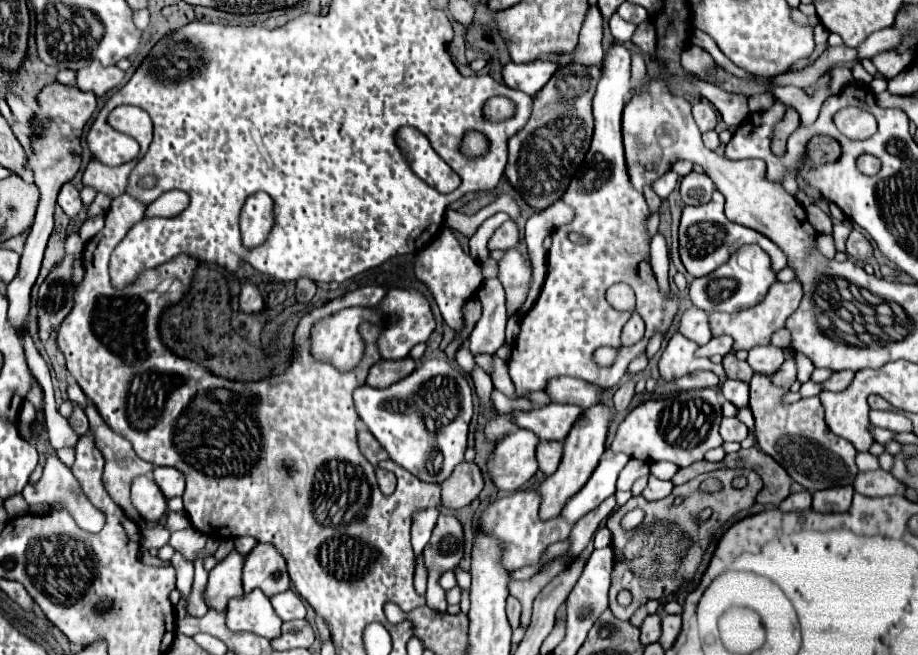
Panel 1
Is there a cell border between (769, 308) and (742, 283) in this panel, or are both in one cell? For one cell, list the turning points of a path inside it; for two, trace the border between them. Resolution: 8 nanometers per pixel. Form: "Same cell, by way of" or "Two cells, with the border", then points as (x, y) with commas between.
Two cells, with the border (708, 313), (716, 311), (735, 313), (759, 305), (759, 302), (762, 302), (766, 298), (768, 291), (771, 289), (771, 286), (775, 285), (778, 281)

